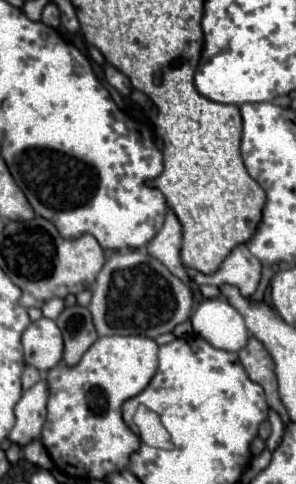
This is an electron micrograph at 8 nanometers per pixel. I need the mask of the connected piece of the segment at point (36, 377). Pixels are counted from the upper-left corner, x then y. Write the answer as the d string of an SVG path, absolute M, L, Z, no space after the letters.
M27 366L23 372L23 390L29 390L33 384L37 384L43 378L43 374L35 366Z

